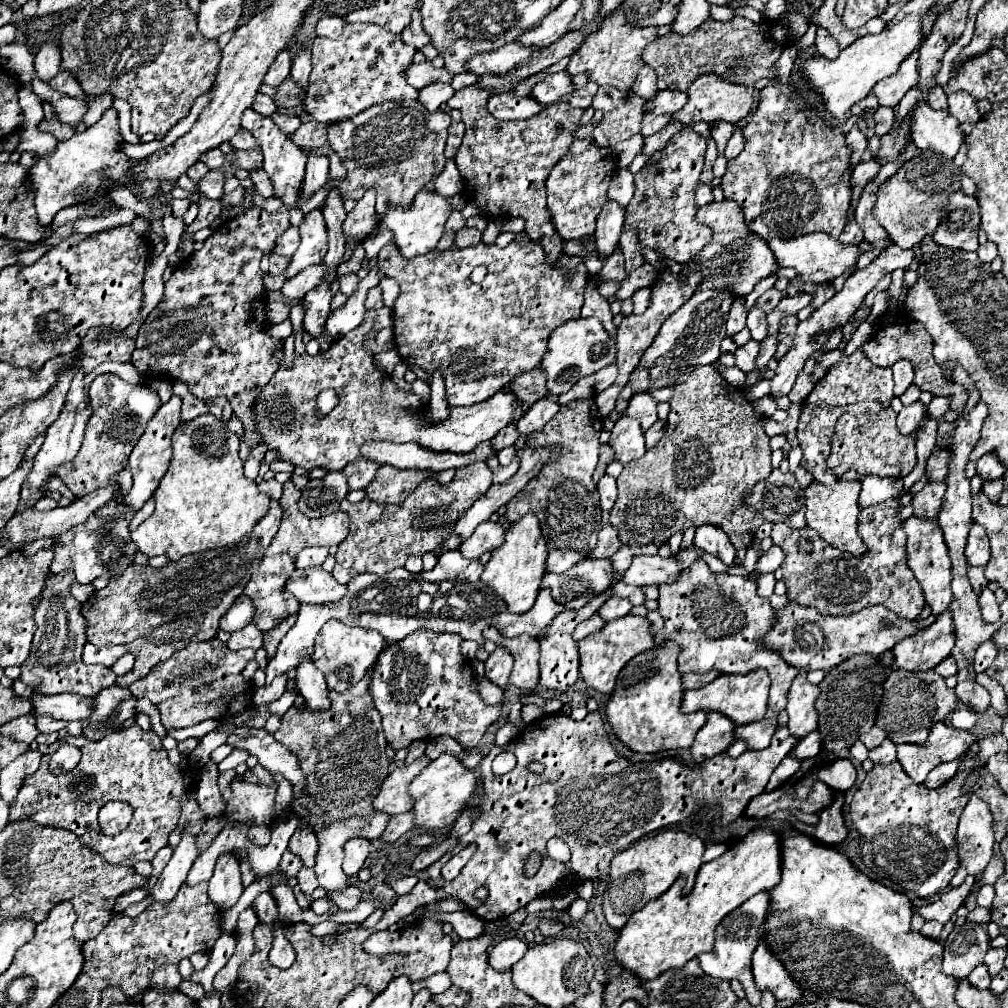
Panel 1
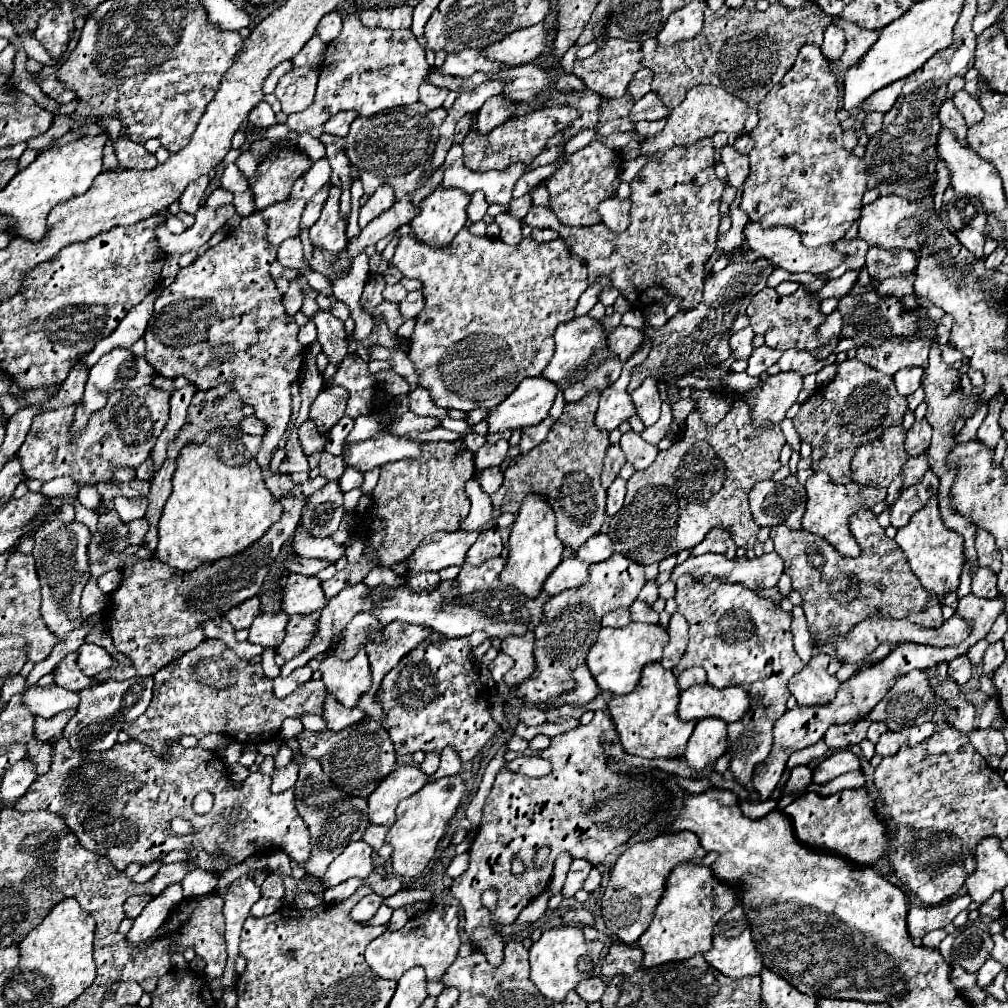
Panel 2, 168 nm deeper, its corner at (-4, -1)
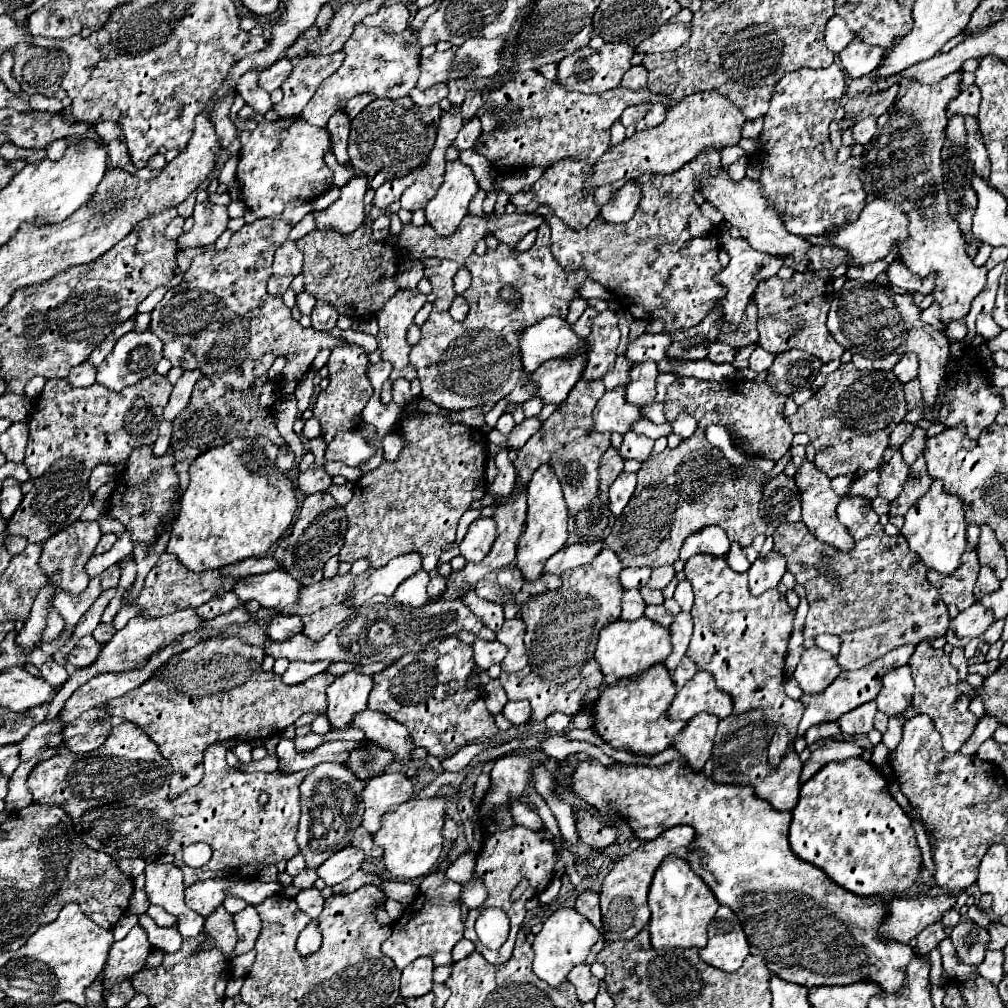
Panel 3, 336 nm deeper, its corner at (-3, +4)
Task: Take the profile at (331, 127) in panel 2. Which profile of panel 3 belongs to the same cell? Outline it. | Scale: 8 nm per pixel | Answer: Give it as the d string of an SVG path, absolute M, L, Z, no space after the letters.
M359 94L359 96L355 96L355 98L351 98L349 102L347 102L347 106L345 106L345 112L349 114L349 118L353 118L355 114L359 114L369 102L373 102L375 100L375 96L373 94Z

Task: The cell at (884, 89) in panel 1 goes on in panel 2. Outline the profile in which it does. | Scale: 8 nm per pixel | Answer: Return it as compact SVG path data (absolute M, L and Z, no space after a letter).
M906 79L902 81L894 81L892 85L886 85L884 89L878 89L874 95L870 95L870 99L866 99L862 103L862 111L866 113L872 113L872 111L880 111L880 113L886 113L892 109L894 101L898 99L898 95L902 93L902 87L906 85Z

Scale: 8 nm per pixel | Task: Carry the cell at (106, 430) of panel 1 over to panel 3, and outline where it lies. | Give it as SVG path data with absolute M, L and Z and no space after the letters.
M151 374L121 392L113 392L101 384L73 388L61 378L47 380L41 396L33 402L33 412L27 422L29 444L25 450L25 464L31 478L41 476L53 462L65 456L81 458L89 470L103 462L125 462L135 446L149 446L157 440L157 428L163 420L163 408L171 388L167 376L159 374Z

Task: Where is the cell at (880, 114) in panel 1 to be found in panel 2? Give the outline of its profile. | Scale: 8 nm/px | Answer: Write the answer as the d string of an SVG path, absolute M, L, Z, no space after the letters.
M868 113L868 117L864 119L864 129L866 129L866 135L874 135L882 129L882 119L884 115L882 113Z

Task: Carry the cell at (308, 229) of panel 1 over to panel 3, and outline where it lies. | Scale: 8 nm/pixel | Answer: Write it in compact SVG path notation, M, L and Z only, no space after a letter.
M357 172L357 178L341 188L341 196L333 206L321 212L313 212L317 228L333 228L341 234L355 232L365 222L363 198L367 190L367 174Z

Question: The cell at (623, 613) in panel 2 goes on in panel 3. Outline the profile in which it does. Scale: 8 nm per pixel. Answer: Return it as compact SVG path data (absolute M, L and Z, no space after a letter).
M625 590L627 592L627 600L623 600L623 612L621 612L621 618L623 620L637 620L643 616L645 612L645 602L641 598L641 592L639 590Z

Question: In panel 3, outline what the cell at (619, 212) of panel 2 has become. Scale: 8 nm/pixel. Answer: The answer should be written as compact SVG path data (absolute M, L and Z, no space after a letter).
M627 182L617 194L615 198L611 198L603 208L601 208L601 216L607 222L619 224L619 222L629 222L639 206L643 192L641 186L637 182Z

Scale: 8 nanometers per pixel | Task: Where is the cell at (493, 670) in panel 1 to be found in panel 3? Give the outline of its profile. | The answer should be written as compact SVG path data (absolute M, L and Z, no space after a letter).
M475 640L471 644L471 648L475 650L475 664L481 666L483 670L491 668L493 664L499 664L505 654L507 654L507 648L501 644L501 642L485 642L485 640Z

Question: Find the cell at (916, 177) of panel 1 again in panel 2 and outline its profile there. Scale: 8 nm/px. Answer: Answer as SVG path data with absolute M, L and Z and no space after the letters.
M882 195L874 203L862 207L860 215L860 231L858 237L864 239L868 245L878 245L884 249L910 249L918 253L918 233L922 229L922 223L930 217L930 211L922 207L922 201L912 201L900 195Z

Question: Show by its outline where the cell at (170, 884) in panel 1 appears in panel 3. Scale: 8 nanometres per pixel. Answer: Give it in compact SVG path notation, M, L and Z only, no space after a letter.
M135 926L121 942L115 942L103 970L103 994L107 994L115 984L143 970L149 952L151 944L141 926Z

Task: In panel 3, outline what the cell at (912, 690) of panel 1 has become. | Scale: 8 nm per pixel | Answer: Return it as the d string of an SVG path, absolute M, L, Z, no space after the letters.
M899 666L889 670L881 678L883 686L877 696L877 706L887 716L901 716L911 706L911 692L913 692L913 678L909 666Z

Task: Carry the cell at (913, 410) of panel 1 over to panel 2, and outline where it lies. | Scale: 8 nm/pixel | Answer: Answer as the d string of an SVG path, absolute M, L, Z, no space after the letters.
M926 419L914 421L914 425L906 433L906 449L912 455L924 453L928 449L928 445L930 445L930 435L932 435L932 427L930 427L930 423Z

